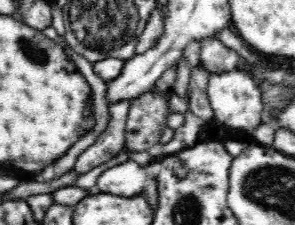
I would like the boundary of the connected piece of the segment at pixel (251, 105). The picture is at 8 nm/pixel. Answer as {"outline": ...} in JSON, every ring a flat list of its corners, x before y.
{"outline":[[203,62,200,65,208,76,207,93,214,117,229,128,235,128,244,133,257,130,257,127,261,125,263,96,256,78,242,66,235,70,229,70,227,73,209,73,209,70,203,66]]}

